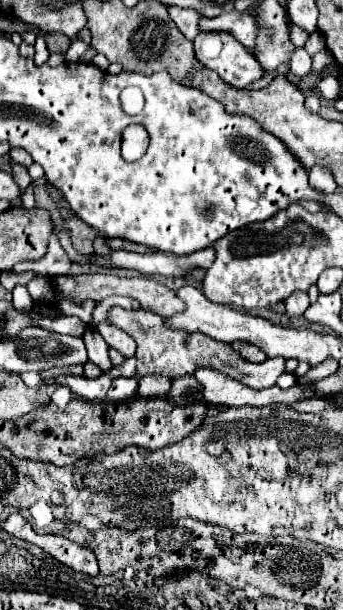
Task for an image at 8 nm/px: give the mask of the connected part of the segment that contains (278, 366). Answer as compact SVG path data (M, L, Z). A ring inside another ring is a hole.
M111 307L109 309L109 325L115 326L135 339L136 343L136 373L141 377L145 375L167 375L169 379L179 379L185 375L193 375L193 371L197 371L197 367L213 367L213 371L221 371L225 375L229 375L231 379L237 379L239 383L245 383L253 389L265 389L265 387L273 387L275 381L279 379L281 373L285 373L285 359L267 359L259 365L253 365L249 361L245 361L239 353L235 353L231 349L231 345L227 343L219 343L213 341L201 333L183 333L183 331L173 331L163 327L163 317L145 311L145 309L137 309L125 311L121 307Z

